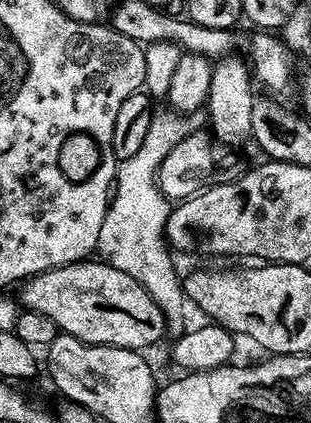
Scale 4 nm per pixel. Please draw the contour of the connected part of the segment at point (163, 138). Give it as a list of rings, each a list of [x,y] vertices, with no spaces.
[[[199,111],[185,116],[166,114],[152,118],[140,149],[133,157],[118,164],[113,192],[102,219],[95,251],[102,262],[108,262],[111,267],[128,273],[149,293],[166,317],[168,334],[178,337],[187,329],[185,317],[191,303],[183,291],[181,275],[175,269],[172,252],[166,241],[168,217],[173,207],[170,200],[159,191],[157,174],[166,154],[192,132],[200,130],[204,126],[205,117]]]

